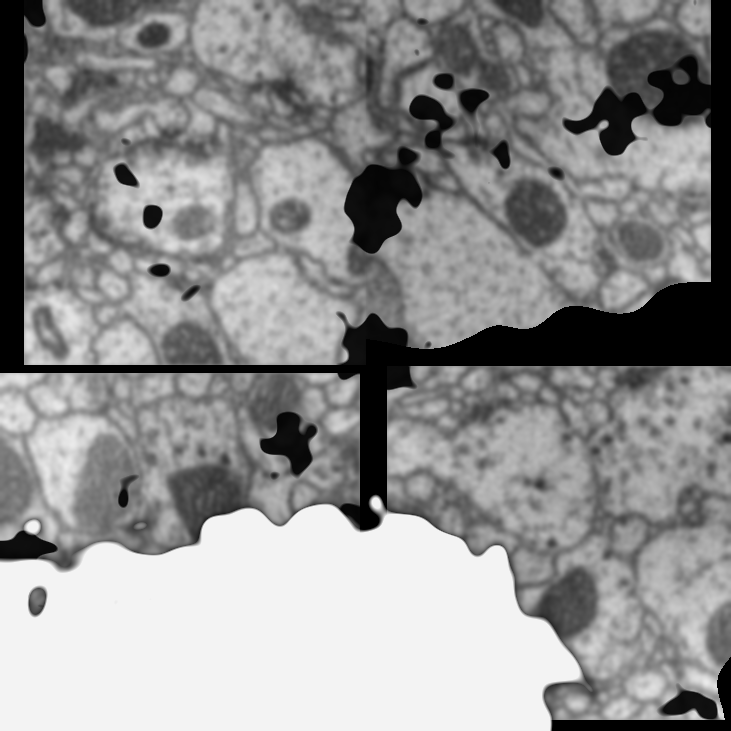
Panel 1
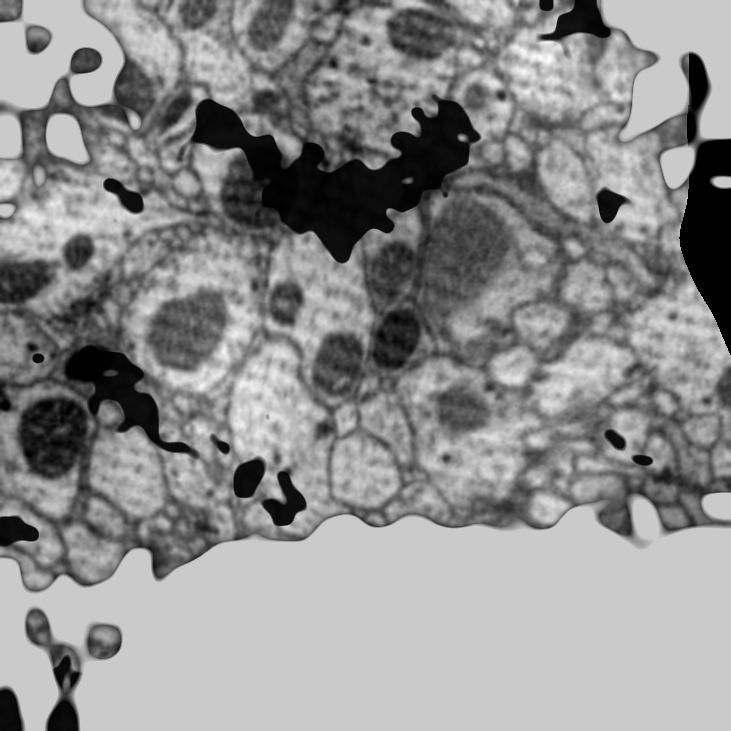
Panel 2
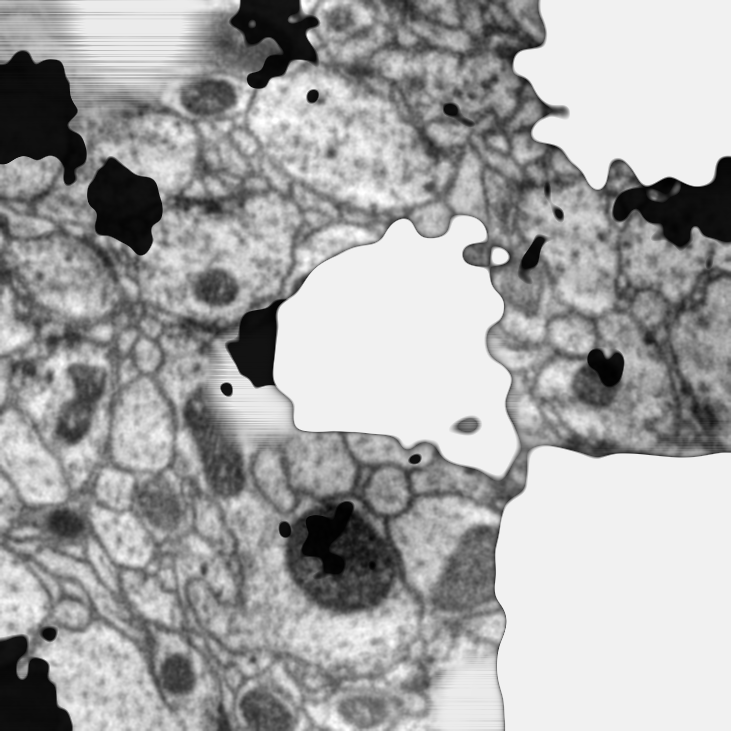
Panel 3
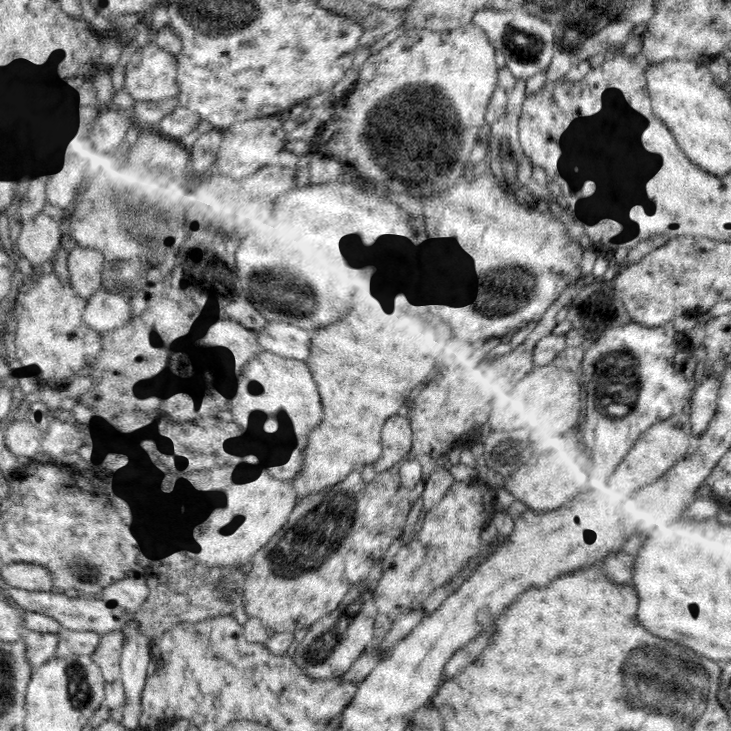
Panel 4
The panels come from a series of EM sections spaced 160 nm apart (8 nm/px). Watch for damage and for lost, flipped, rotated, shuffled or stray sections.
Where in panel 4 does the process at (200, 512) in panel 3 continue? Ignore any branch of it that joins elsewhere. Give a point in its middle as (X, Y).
(439, 482)

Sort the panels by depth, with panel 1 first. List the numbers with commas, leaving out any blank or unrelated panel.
1, 3, 4, 2

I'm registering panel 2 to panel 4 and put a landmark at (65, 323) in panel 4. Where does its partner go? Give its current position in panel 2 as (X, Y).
(535, 377)

